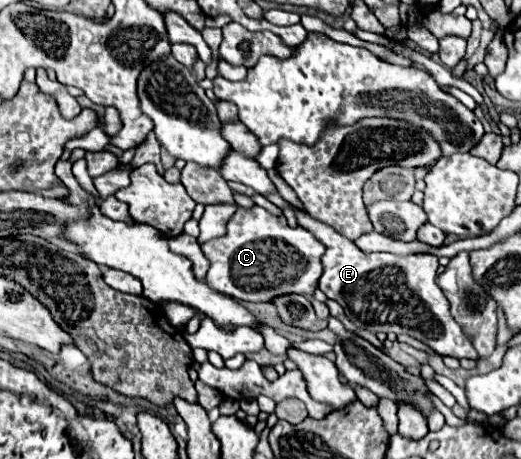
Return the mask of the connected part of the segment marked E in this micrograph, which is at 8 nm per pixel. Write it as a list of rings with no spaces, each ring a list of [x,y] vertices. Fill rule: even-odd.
[[[296,210],[296,216],[298,224],[310,230],[326,246],[326,254],[322,258],[324,274],[320,278],[320,290],[344,308],[350,322],[372,332],[410,334],[428,344],[440,356],[478,360],[478,352],[462,328],[454,322],[450,304],[436,284],[438,258],[434,254],[364,254],[352,240],[338,234],[332,226],[318,222],[300,210]],[[400,284],[406,288],[400,288]]]

